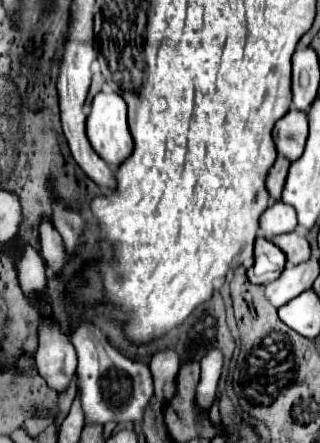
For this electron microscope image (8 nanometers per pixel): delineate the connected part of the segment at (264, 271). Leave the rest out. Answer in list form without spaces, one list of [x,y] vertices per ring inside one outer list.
[[[257,237],[254,244],[254,265],[249,271],[249,281],[267,285],[281,275],[285,267],[285,255],[265,237]]]

